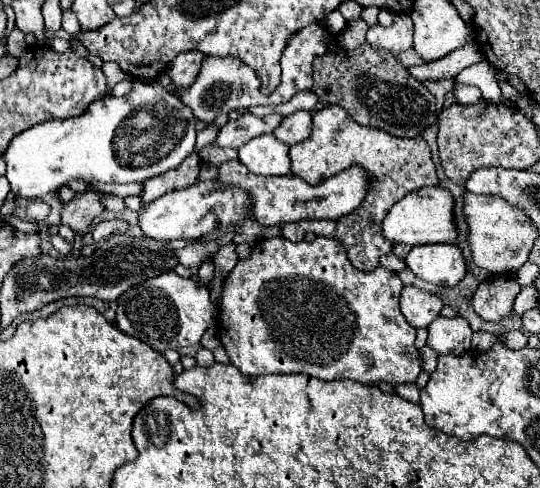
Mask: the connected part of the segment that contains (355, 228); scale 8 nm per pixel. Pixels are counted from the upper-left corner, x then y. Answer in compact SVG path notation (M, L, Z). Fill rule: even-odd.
M327 106L313 112L313 132L307 140L293 144L289 150L291 172L303 178L307 184L315 186L351 166L361 166L371 176L369 190L363 198L363 204L351 216L343 216L337 220L301 220L287 222L281 230L283 236L291 242L303 240L305 232L315 232L317 236L339 238L347 248L349 260L359 270L373 270L379 266L379 258L393 250L393 242L389 242L381 234L381 222L389 208L401 200L405 194L423 188L425 184L439 184L435 164L429 156L427 142L417 138L397 138L377 128L367 128L357 124L341 106Z

